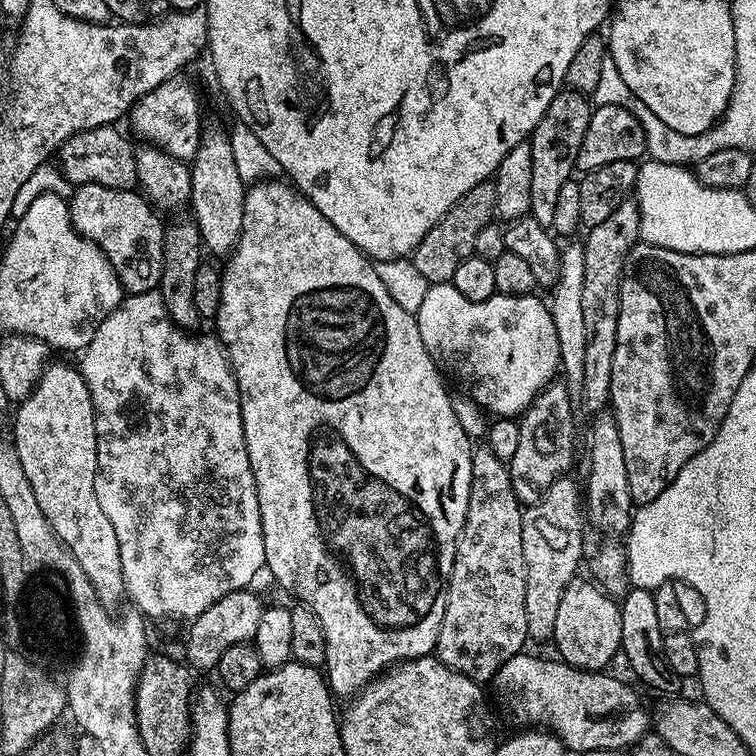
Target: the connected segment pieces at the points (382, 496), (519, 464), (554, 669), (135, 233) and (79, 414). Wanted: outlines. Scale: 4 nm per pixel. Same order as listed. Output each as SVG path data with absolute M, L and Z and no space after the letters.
M265 178L245 191L240 236L220 276L215 335L236 376L244 442L254 480L260 480L260 500L264 500L260 521L267 571L272 571L273 578L290 595L297 596L301 605L311 608L319 620L324 632L326 683L339 697L347 692L357 693L391 665L429 655L435 649L438 597L442 592L442 576L436 573L436 551L440 548L440 540L451 541L454 533L459 534L464 525L472 481L472 457L469 445L464 445L466 437L452 409L453 397L444 389L445 377L426 346L422 346L415 315L402 310L402 306L390 298L382 278L376 273L376 264L356 248L346 234L339 232L299 188L281 180Z
M548 388L537 398L536 404L529 408L527 405L519 421L518 450L514 450L512 459L507 461L512 489L516 491L517 500L525 505L532 506L539 502L544 491L569 471L568 463L572 460L572 428L568 425L568 419L571 416L572 408L568 405L568 392L564 388Z
M521 650L507 657L509 660L496 672L496 696L500 704L512 716L520 720L541 720L545 729L551 730L564 741L565 749L576 752L595 753L598 748L615 750L623 744L632 746L640 736L649 731L650 712L644 709L640 696L628 684L616 676L607 676L607 671L587 672L565 664L559 658L547 660L544 656L531 656L528 650Z
M81 184L68 200L76 231L94 242L106 254L108 267L120 280L125 293L150 292L159 285L164 261L164 230L157 209L139 191L111 188L102 184Z
M53 362L49 363L41 373L40 379L35 384L32 392L23 399L22 403L17 408L14 412L14 422L16 418L16 437L14 437L16 453L22 462L22 470L30 482L30 486L33 487L34 496L38 500L42 514L45 515L49 525L52 527L53 531L56 532L56 536L66 547L69 548L70 551L73 552L79 565L82 566L87 577L90 578L90 582L93 584L100 584L100 588L116 588L118 586L125 586L126 580L124 574L124 557L120 555L120 539L114 530L114 526L110 522L110 518L106 518L106 514L102 510L100 499L96 493L96 489L98 487L98 473L96 471L96 419L94 418L94 410L92 409L90 390L86 386L84 376L80 373L79 367L72 365L71 368L71 366L68 364L53 364Z

